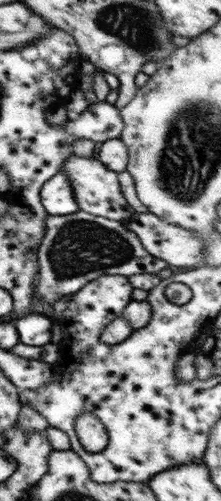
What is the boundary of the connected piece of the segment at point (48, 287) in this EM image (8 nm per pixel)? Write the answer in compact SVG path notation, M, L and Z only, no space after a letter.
M78 211L64 216L48 215L46 228L37 250L37 295L43 303L78 292L86 283L106 274L156 274L169 264L146 252L141 240L125 222Z

